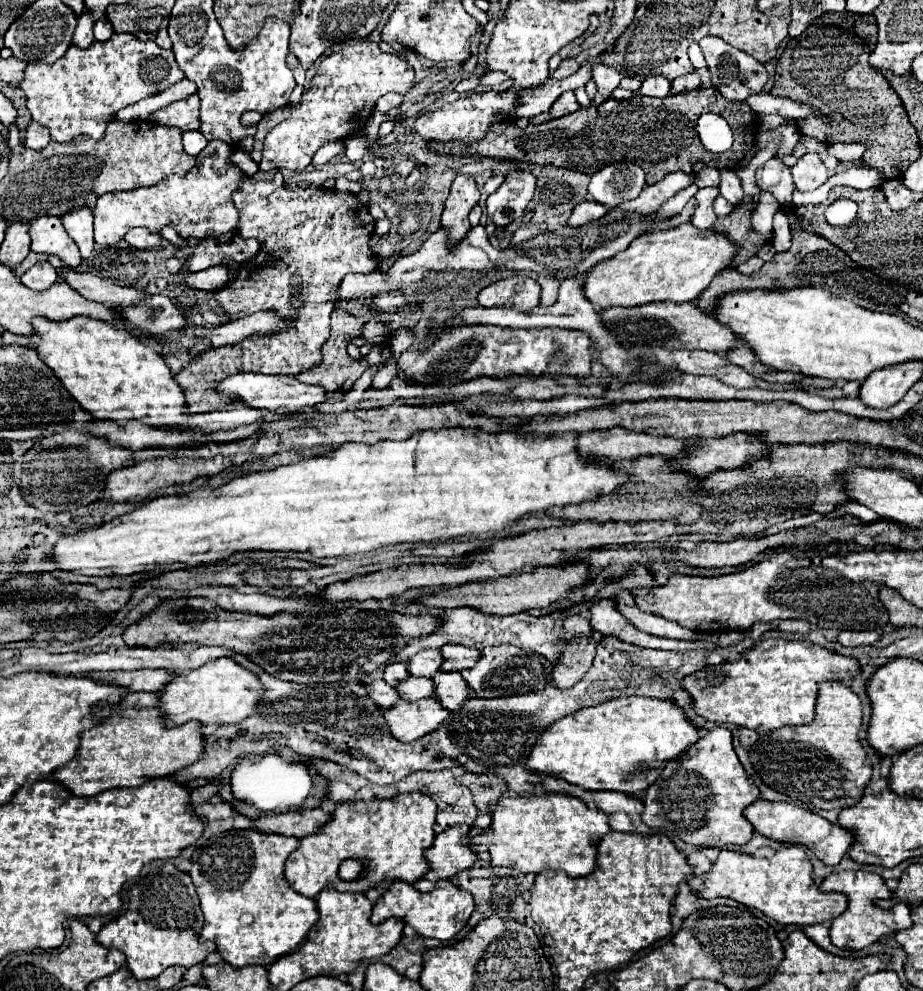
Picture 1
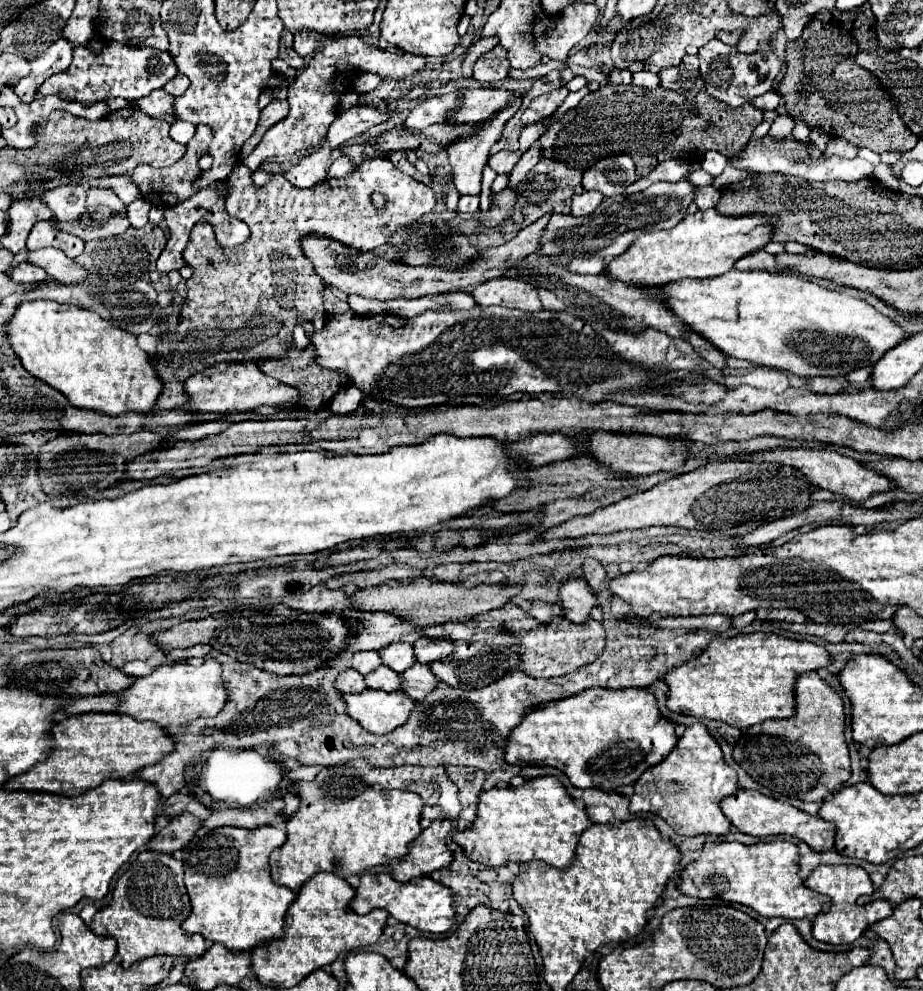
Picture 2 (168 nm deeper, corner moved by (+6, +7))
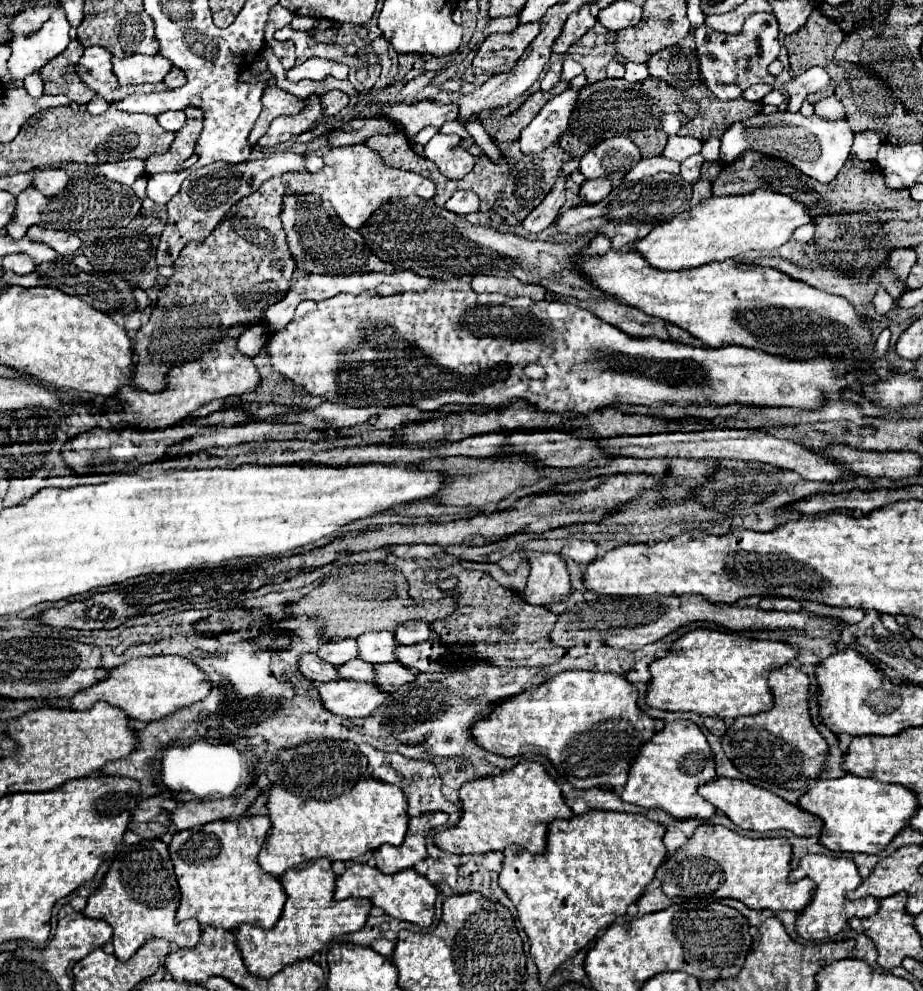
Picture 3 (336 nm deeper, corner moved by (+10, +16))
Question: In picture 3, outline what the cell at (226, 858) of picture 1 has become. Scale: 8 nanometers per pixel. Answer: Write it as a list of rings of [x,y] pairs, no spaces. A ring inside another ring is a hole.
[[[249,816],[237,820],[209,822],[199,828],[181,830],[169,844],[175,876],[181,888],[181,906],[177,920],[195,918],[201,926],[237,930],[241,924],[273,928],[285,904],[285,890],[277,878],[265,874],[257,856],[265,844],[271,820],[267,816]]]

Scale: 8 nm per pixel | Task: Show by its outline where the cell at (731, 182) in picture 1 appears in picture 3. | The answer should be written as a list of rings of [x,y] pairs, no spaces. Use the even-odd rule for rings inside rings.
[[[707,140],[703,142],[703,148],[701,148],[701,156],[705,160],[717,160],[719,158],[719,140]]]

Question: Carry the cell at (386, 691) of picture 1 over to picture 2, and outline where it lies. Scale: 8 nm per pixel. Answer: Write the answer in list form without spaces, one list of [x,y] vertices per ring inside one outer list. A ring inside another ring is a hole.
[[[347,669],[343,671],[337,679],[335,679],[335,687],[341,691],[341,693],[361,693],[367,689],[365,681],[363,681],[363,675],[357,673],[355,669]]]

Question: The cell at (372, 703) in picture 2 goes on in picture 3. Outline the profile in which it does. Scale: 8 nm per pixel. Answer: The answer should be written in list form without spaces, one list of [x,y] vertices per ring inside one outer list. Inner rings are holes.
[[[337,680],[325,684],[315,682],[315,688],[319,688],[323,706],[327,710],[351,718],[371,716],[389,698],[389,694],[383,692],[377,684],[355,680]]]

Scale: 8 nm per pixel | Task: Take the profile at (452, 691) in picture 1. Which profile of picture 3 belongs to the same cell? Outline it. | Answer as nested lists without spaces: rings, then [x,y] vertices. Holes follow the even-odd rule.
[[[395,662],[395,664],[375,664],[375,684],[385,692],[397,692],[403,684],[415,680],[417,672]]]

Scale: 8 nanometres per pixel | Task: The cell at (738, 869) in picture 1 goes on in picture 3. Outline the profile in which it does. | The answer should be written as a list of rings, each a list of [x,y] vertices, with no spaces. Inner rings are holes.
[[[701,824],[683,850],[677,850],[667,860],[661,890],[669,896],[721,900],[735,898],[755,910],[793,910],[803,912],[811,902],[815,884],[807,878],[789,882],[791,874],[791,844],[787,838],[747,838],[725,826]]]

